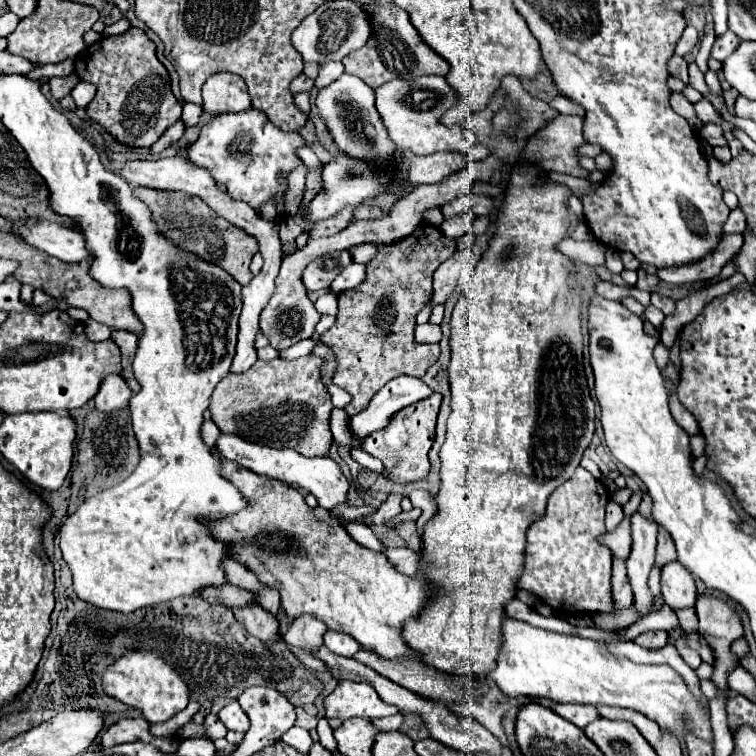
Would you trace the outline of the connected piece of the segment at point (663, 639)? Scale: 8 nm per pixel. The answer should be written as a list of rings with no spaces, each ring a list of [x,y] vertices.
[[[649,630],[635,638],[635,642],[643,648],[663,648],[667,644],[667,632],[665,630]]]

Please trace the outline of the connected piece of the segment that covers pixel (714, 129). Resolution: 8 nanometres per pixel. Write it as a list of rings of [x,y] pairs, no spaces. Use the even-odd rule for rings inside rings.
[[[705,124],[705,126],[701,128],[699,136],[701,136],[703,140],[707,140],[711,146],[723,146],[723,144],[727,144],[727,140],[725,140],[725,136],[723,136],[723,130],[721,130],[719,126],[713,126],[713,124]]]

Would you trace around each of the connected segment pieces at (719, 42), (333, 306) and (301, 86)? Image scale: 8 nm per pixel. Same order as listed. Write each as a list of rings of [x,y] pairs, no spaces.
[[[727,30],[723,36],[719,36],[719,38],[715,40],[715,44],[713,44],[713,48],[711,48],[711,58],[723,62],[723,60],[735,50],[735,46],[739,46],[739,42],[741,42],[741,40]]]
[[[323,294],[317,302],[315,308],[319,314],[335,314],[337,312],[337,296],[335,294]]]
[[[299,74],[293,82],[291,82],[291,94],[299,94],[299,92],[309,92],[313,88],[313,80],[309,80],[305,74]]]

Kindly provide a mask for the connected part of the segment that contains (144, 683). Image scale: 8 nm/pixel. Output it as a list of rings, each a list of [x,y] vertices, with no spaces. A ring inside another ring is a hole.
[[[127,652],[121,660],[111,664],[103,672],[103,688],[109,696],[137,708],[143,712],[143,718],[151,724],[165,722],[177,712],[181,712],[189,702],[189,688],[181,676],[157,654],[153,652]]]

